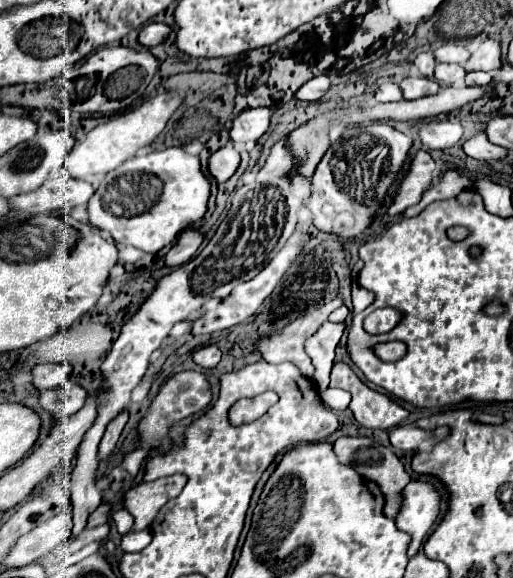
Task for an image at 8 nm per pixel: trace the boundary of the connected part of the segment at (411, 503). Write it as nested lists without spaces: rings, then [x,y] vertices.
[[[421,480],[409,482],[403,488],[401,496],[403,500],[395,516],[395,526],[411,536],[409,554],[407,554],[411,558],[421,550],[427,532],[437,524],[441,516],[443,496],[433,482],[421,482]]]

